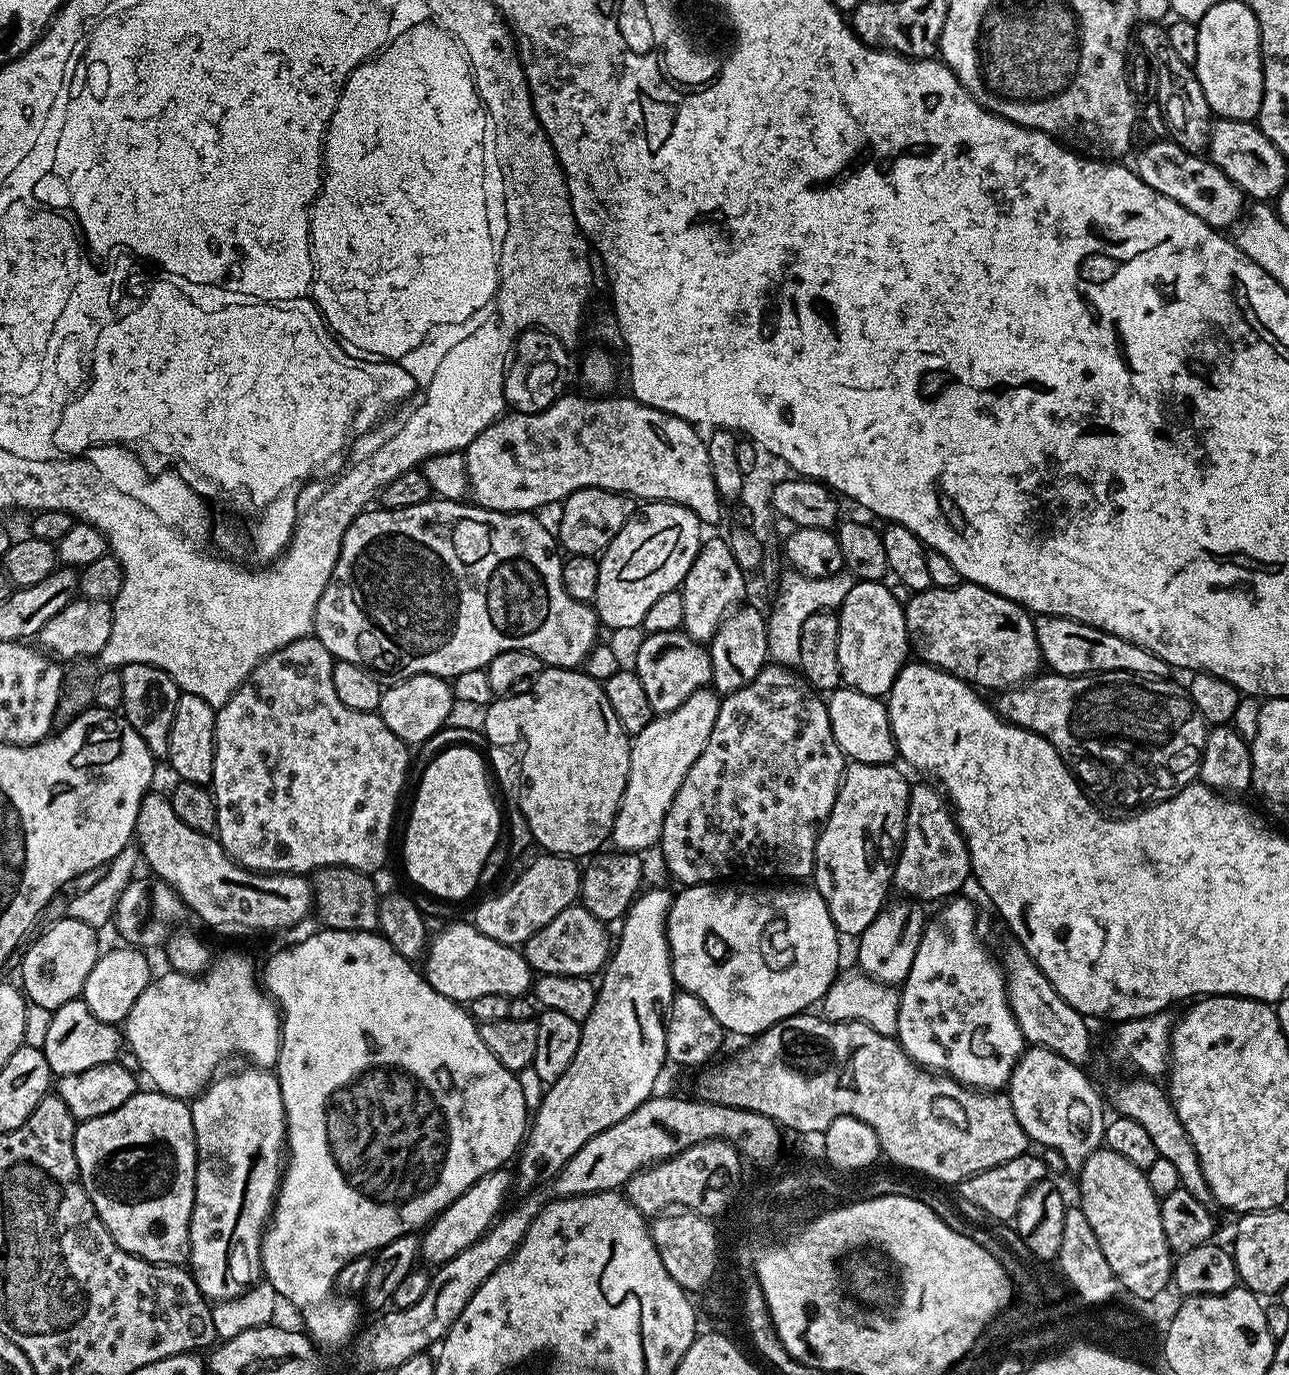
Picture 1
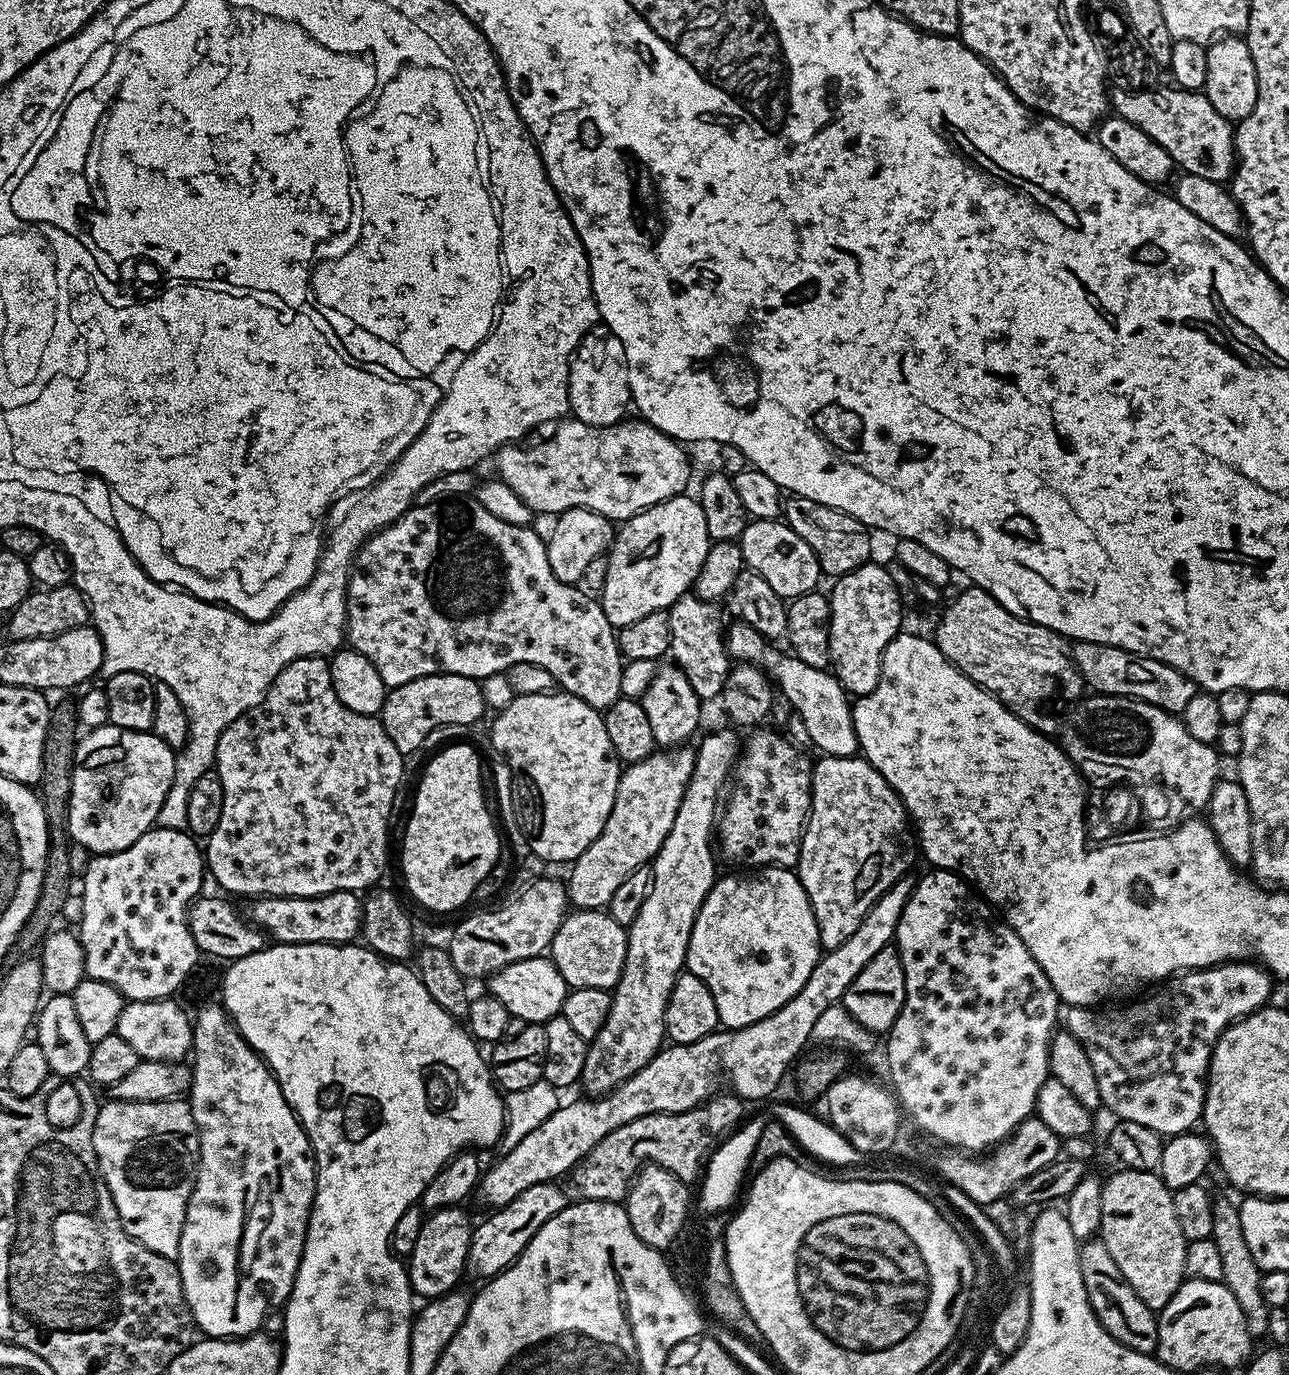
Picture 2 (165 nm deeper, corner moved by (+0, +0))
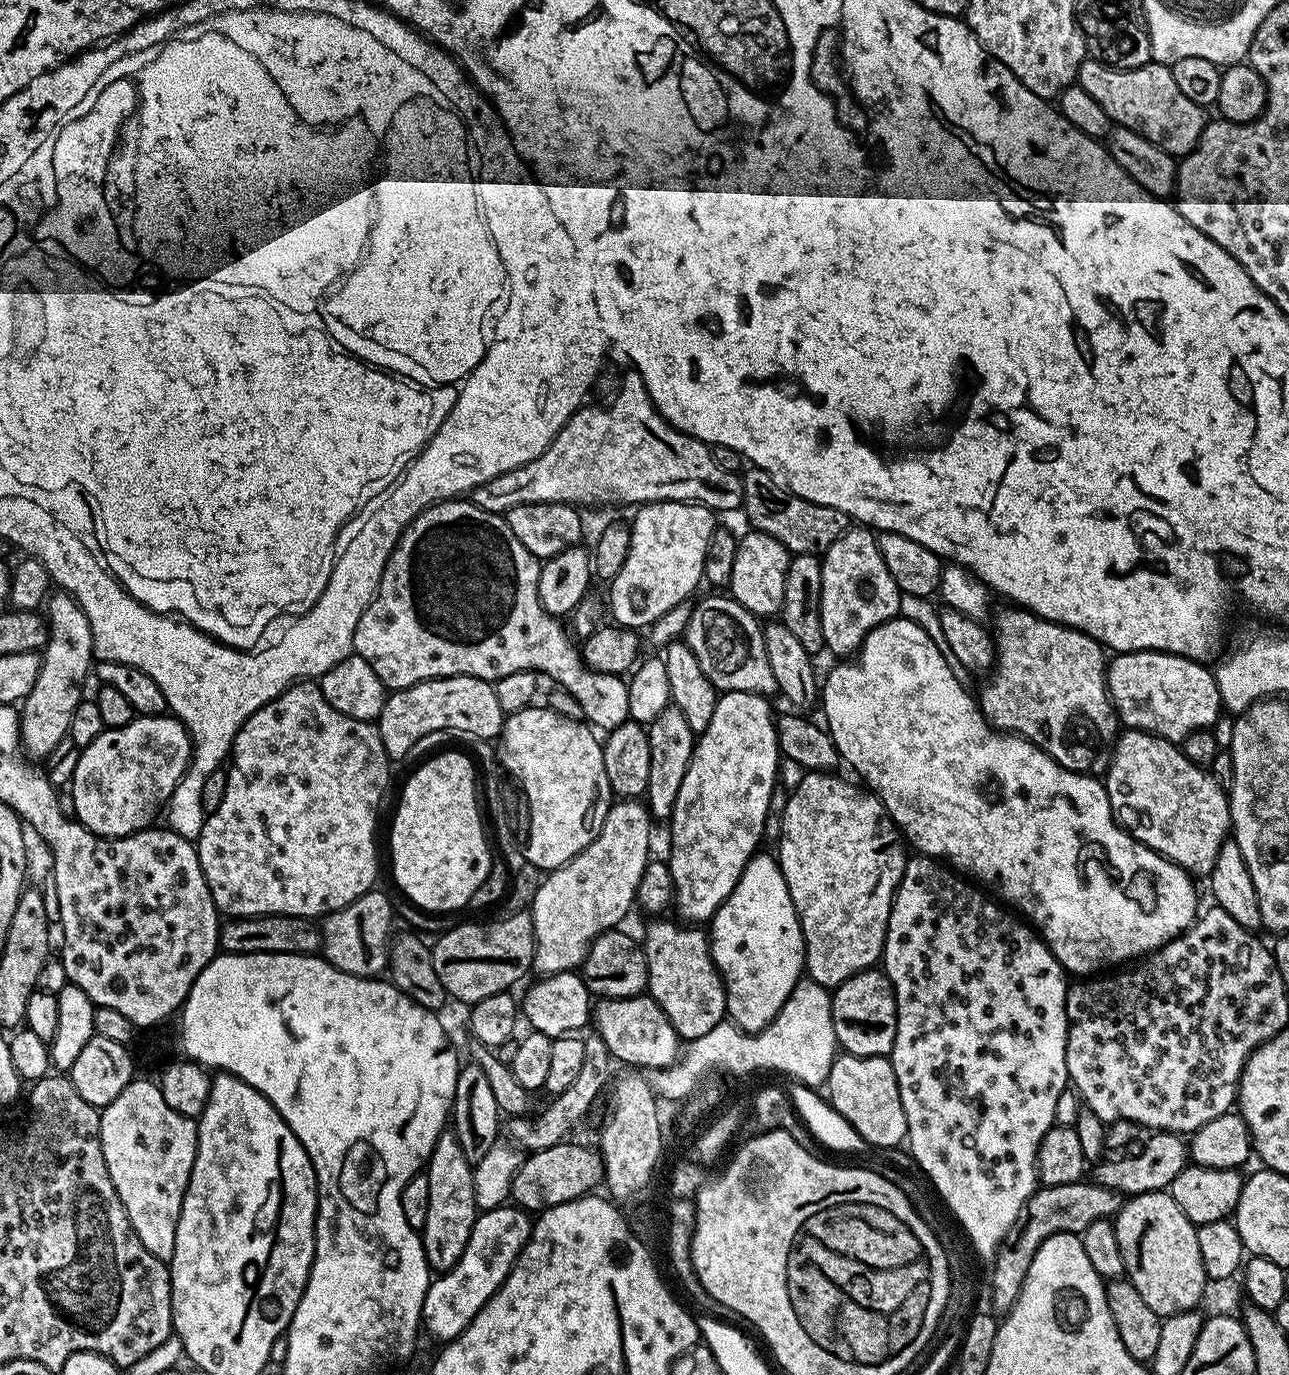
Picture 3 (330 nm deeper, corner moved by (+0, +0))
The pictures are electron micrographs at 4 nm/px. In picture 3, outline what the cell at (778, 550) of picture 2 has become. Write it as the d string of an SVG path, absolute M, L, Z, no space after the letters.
M748 530L745 536L739 537L734 554L734 574L730 574L727 591L733 600L738 601L747 612L757 618L772 618L784 607L786 594L786 570L790 553L778 538L770 538L770 534Z

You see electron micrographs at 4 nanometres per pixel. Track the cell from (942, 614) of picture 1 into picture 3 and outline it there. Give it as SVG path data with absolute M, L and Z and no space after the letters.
M1019 606L1007 607L996 616L996 659L987 673L988 681L978 691L980 713L993 728L1037 744L1066 770L1085 774L1107 773L1118 735L1118 717L1108 694L1104 645L1076 628L1044 620Z

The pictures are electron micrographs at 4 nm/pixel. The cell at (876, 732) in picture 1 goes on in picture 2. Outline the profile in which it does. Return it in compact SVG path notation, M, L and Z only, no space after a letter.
M743 622L735 623L729 623L726 628L729 657L736 662L755 662L764 669L769 681L774 682L779 695L781 692L788 699L789 706L800 715L800 724L808 731L817 753L825 756L857 755L858 745L852 717L853 701L831 671L806 666L806 662L788 654L780 656L776 649L779 647L760 636L758 630Z

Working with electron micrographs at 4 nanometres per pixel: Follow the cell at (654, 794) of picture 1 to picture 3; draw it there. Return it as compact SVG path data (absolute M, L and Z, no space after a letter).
M617 799L612 807L609 808L606 818L602 822L602 830L596 835L594 842L590 842L590 846L583 848L573 860L566 862L560 868L551 869L551 871L541 879L540 885L538 886L538 894L534 894L532 907L530 909L532 921L534 922L534 938L536 939L536 949L534 950L534 958L532 959L532 968L535 969L535 971L540 971L540 974L551 974L554 972L571 972L579 969L584 963L589 944L591 944L593 940L597 940L602 933L613 931L613 929L619 925L616 923L618 923L628 911L633 911L638 882L642 878L642 870L648 865L650 859L648 847L652 844L652 824L654 825L653 817L650 815L647 807L645 807L639 799Z

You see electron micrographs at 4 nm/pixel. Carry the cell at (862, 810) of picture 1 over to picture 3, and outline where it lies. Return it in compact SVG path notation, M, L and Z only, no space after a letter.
M805 771L801 775L804 777L797 782L796 789L789 794L788 801L784 804L784 821L780 824L780 852L778 851L780 869L786 878L786 890L790 890L790 898L794 902L794 910L804 939L804 972L807 979L827 990L835 990L842 982L846 982L854 974L865 972L883 957L888 919L892 913L892 899L896 897L896 887L900 885L904 868L910 859L910 852L900 829L896 827L896 823L892 821L890 814L884 809L884 803L876 797L876 793L859 783L851 784L850 781L836 775L810 771Z

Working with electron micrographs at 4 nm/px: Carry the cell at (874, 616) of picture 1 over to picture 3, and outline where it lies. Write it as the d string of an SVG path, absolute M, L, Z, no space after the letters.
M849 526L838 542L822 554L822 638L825 649L836 658L855 657L870 630L897 619L902 593L894 578L890 578L886 562L882 562L876 538L877 533L867 526Z

